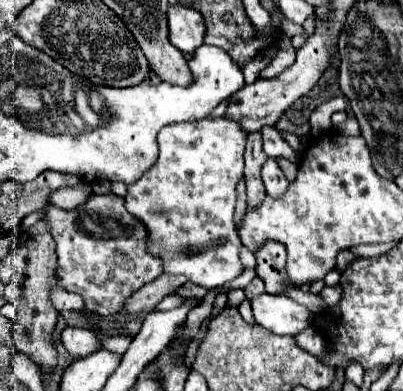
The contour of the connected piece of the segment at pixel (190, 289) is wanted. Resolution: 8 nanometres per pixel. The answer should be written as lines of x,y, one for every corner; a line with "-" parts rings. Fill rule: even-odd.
186,282
176,290
176,296
180,296
180,298
192,298
192,296
194,298
204,298
206,292
208,292
206,288
200,288
200,286
192,284
192,282

